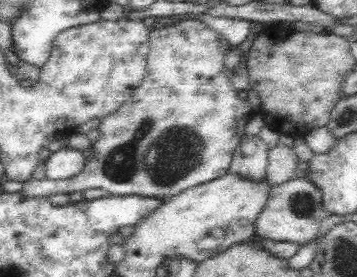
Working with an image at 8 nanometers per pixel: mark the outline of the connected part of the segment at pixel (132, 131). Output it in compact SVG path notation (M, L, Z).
M185 19L150 32L150 51L143 81L130 94L119 110L102 118L100 135L92 144L92 155L84 169L67 180L29 179L22 194L27 198L50 197L63 192L73 193L102 188L113 196L155 197L165 204L184 190L222 177L230 172L235 149L245 135L245 125L253 112L231 84L233 71L225 64L230 45L210 26L197 19Z

